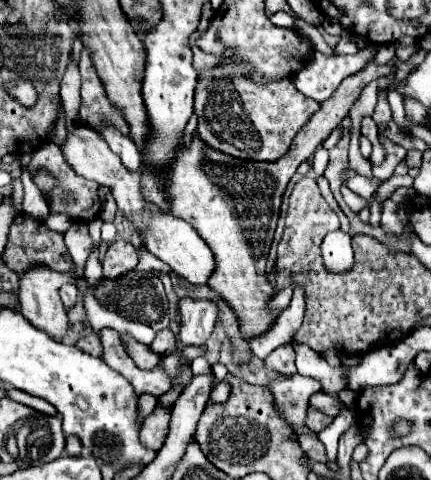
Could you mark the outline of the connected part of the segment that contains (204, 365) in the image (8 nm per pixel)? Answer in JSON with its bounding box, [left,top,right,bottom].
[190,357,210,377]

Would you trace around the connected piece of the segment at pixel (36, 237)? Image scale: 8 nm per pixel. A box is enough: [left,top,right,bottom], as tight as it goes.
[4,213,74,275]

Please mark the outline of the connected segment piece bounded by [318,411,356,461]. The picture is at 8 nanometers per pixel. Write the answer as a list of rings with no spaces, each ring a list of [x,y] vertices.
[[[342,411],[322,433],[318,433],[318,439],[324,443],[326,453],[328,453],[328,461],[336,459],[336,447],[338,447],[338,439],[340,435],[356,421],[354,415],[348,415],[348,411]]]

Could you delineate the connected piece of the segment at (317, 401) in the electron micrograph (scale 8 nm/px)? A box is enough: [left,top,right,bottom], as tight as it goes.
[310,393,342,417]

